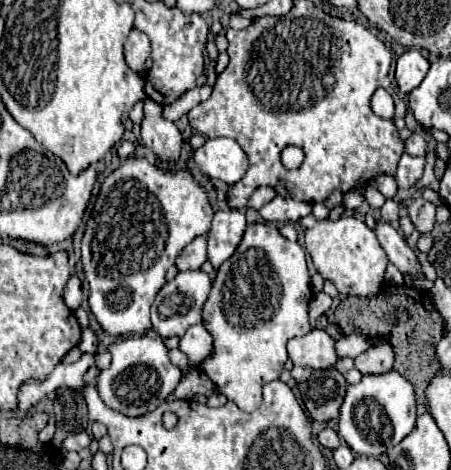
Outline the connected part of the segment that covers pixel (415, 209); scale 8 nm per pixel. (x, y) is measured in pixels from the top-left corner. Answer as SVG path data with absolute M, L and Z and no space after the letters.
M423 197L415 199L413 205L409 207L409 217L413 221L413 225L421 231L421 233L427 233L433 229L435 225L435 205L425 201Z

